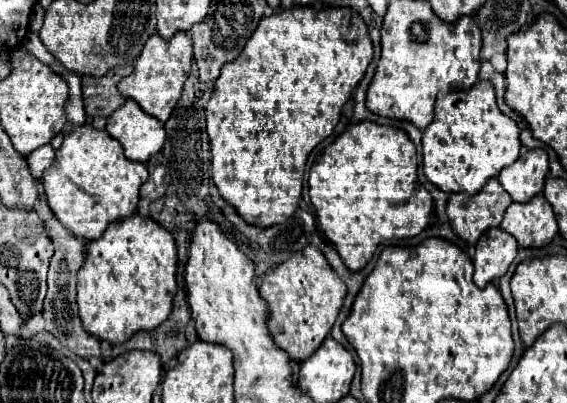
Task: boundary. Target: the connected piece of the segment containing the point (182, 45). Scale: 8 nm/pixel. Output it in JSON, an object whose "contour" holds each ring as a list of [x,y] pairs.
{"contour":[[[176,32],[172,36],[172,40],[164,40],[158,34],[154,34],[144,44],[144,50],[136,60],[134,72],[130,76],[126,76],[124,80],[120,80],[118,90],[126,98],[136,100],[146,114],[158,118],[160,122],[166,122],[170,112],[174,110],[174,106],[180,98],[180,92],[182,92],[182,86],[190,74],[190,64],[192,64],[192,40],[186,32]]]}

